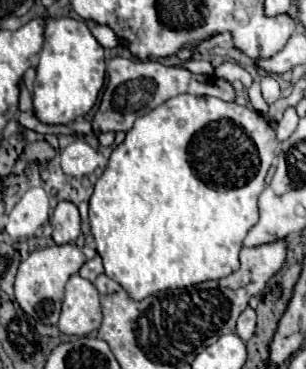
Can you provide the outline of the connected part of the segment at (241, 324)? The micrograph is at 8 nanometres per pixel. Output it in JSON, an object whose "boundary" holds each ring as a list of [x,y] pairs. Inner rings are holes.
{"boundary":[[[247,307],[243,311],[243,315],[239,315],[239,319],[237,319],[237,335],[243,341],[247,341],[255,333],[255,319],[257,319],[257,315],[255,315],[255,311],[251,307]]]}

